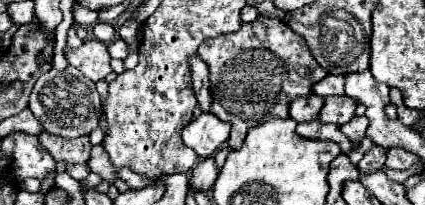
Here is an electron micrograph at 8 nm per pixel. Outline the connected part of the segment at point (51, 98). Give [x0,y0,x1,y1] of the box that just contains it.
[28,66,100,138]

